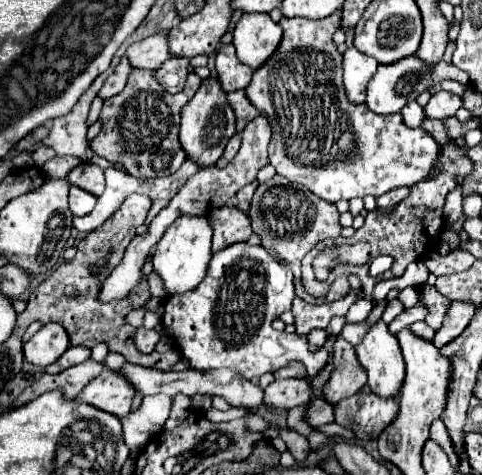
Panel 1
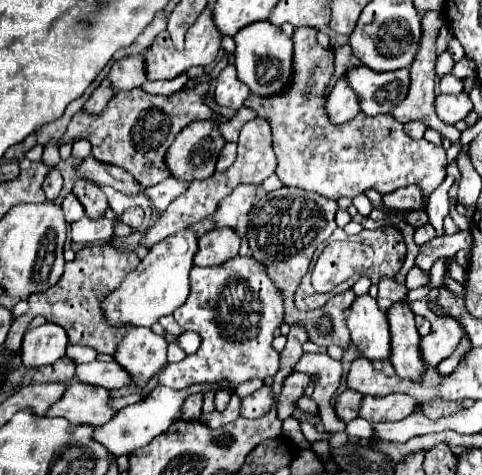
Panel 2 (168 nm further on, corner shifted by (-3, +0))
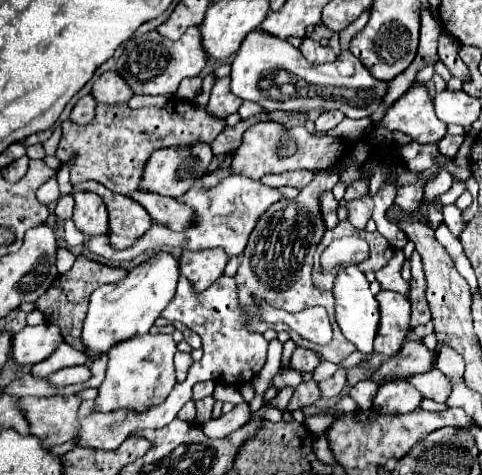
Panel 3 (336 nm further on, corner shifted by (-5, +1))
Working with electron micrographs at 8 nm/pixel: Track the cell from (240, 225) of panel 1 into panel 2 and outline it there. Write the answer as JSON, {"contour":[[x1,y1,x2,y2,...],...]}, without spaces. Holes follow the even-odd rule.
{"contour":[[214,227,200,237,200,251,194,265,212,267,234,257,240,247,240,235,232,227]]}

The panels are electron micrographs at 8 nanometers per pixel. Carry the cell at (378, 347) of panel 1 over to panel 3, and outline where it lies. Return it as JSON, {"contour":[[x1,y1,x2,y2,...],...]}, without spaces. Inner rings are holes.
{"contour":[[346,266,338,270,336,280,334,280,334,318,342,330,342,334,356,344,360,352,372,352,372,338,376,336,378,322,380,322,380,310,374,294,370,292,370,284,366,276,356,268,356,266]]}

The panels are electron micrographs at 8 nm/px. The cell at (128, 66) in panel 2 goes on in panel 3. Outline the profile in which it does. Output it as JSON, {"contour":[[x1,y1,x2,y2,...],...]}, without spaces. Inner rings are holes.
{"contour":[[104,72,92,86,94,100,98,104,122,104,132,98,132,92,128,86,124,86,124,80,116,72]]}

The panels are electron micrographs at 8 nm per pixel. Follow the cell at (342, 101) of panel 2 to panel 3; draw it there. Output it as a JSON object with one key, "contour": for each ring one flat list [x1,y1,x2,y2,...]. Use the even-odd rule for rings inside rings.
{"contour":[[332,110,332,112,322,112,318,118,316,118,316,122,314,122,314,134,324,134,324,132,328,132,328,130,332,130,332,128,336,128,340,122,344,120,344,114,340,114,340,112,336,112,336,110]]}

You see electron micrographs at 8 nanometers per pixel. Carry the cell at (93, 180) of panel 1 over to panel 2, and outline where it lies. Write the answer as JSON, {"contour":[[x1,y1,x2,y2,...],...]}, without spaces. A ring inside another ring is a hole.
{"contour":[[86,179,76,181,76,185,74,185,74,195,82,201,82,205,86,207,86,215,88,215,90,219,102,217,102,213,104,213,106,207,108,207,108,201,106,201,106,195,102,193,102,189,100,189,96,183,90,183,90,181,86,181]]}

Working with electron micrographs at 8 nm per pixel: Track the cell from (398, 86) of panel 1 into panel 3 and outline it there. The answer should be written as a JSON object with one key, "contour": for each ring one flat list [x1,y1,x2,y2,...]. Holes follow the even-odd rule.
{"contour":[[254,30,244,38,244,46,236,52,232,60,230,72,230,90,234,96,242,100,256,102,264,106,268,112,284,110,284,112,314,112,314,110,338,110,334,102,348,102,350,116,342,112,346,118,366,118,370,116,382,96,388,90,386,82,376,82,350,50,342,50,340,56,324,66,310,66,310,62,294,48,290,42,280,38,272,38,270,34,262,34,262,30]]}

